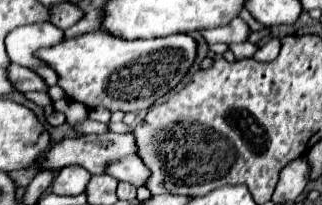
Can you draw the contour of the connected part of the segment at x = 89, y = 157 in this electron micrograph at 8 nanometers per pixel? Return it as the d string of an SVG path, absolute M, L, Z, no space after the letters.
M101 133L101 135L79 135L79 137L69 137L69 139L63 139L59 143L53 143L49 147L49 151L43 155L43 159L39 161L39 169L49 169L53 173L59 173L63 167L69 167L69 165L79 165L79 167L85 167L91 175L97 175L97 173L103 173L103 167L109 163L109 161L115 161L119 157L125 157L125 155L133 155L135 153L135 139L131 133L125 133L125 135L117 135L117 133Z

